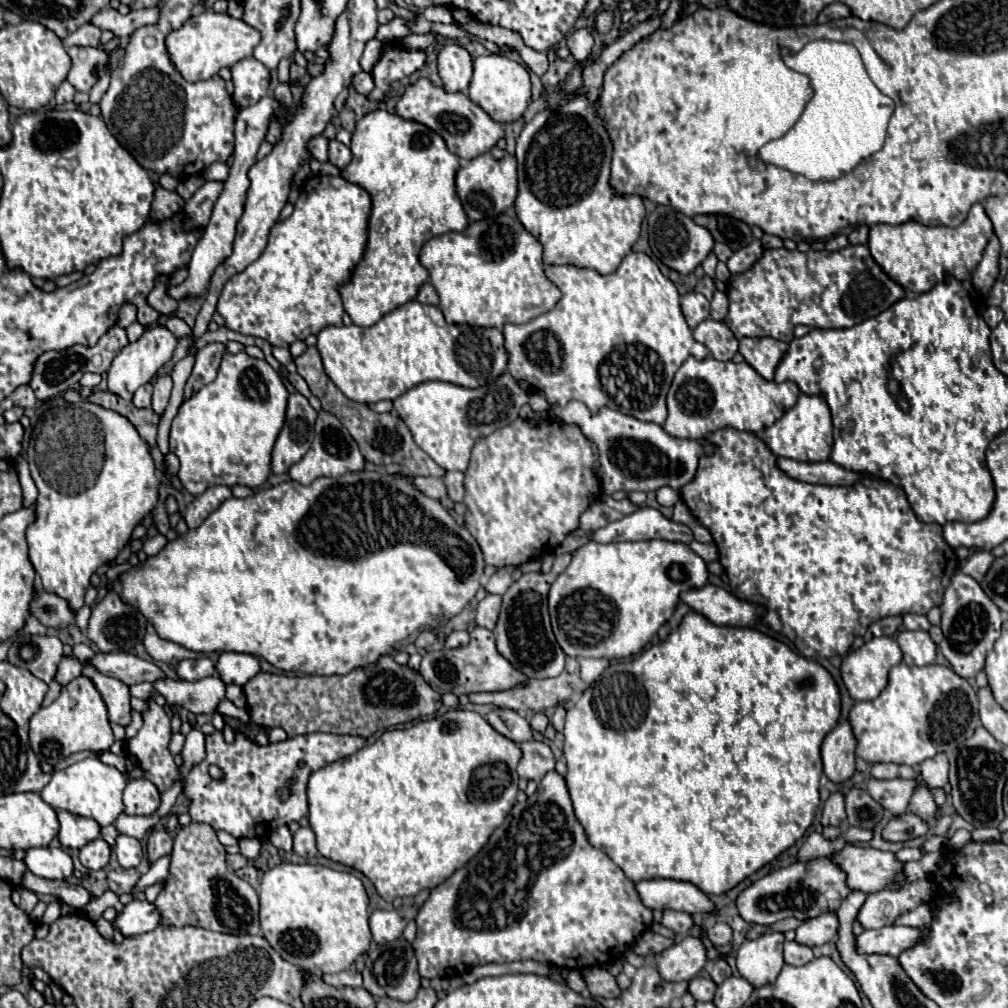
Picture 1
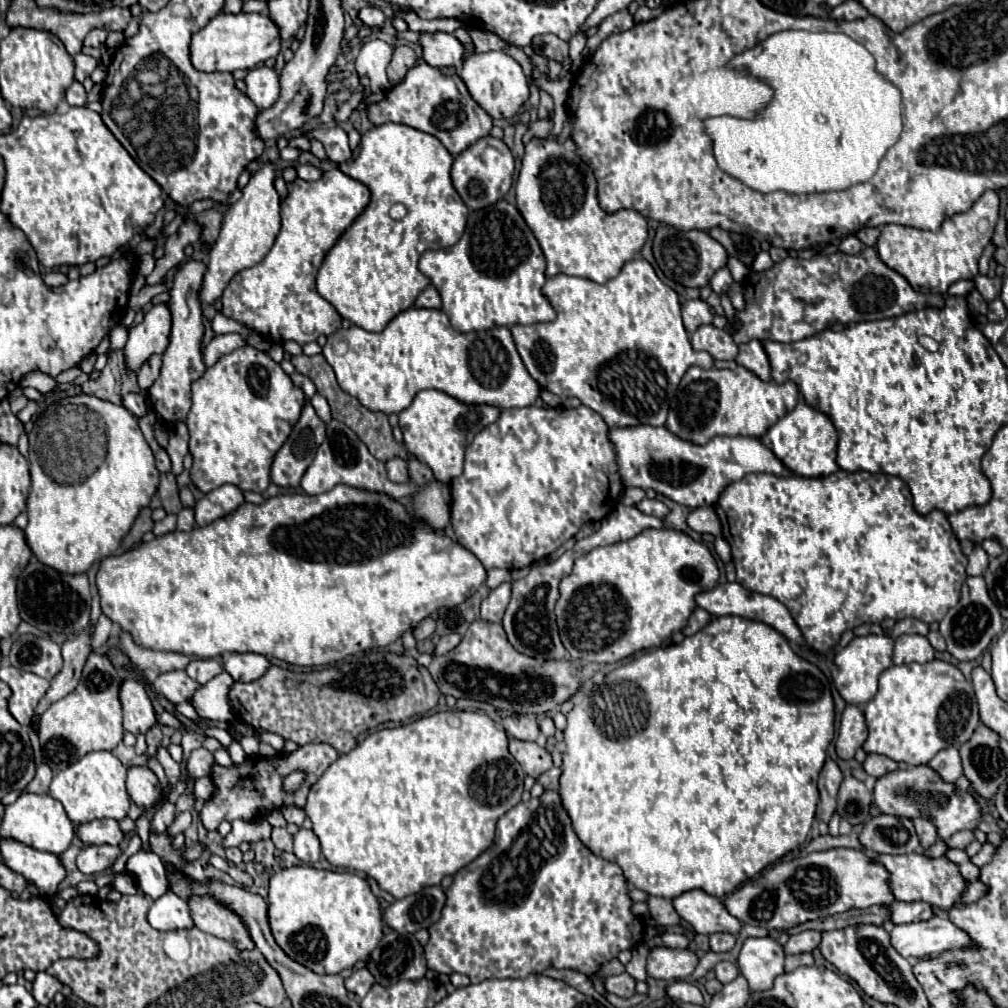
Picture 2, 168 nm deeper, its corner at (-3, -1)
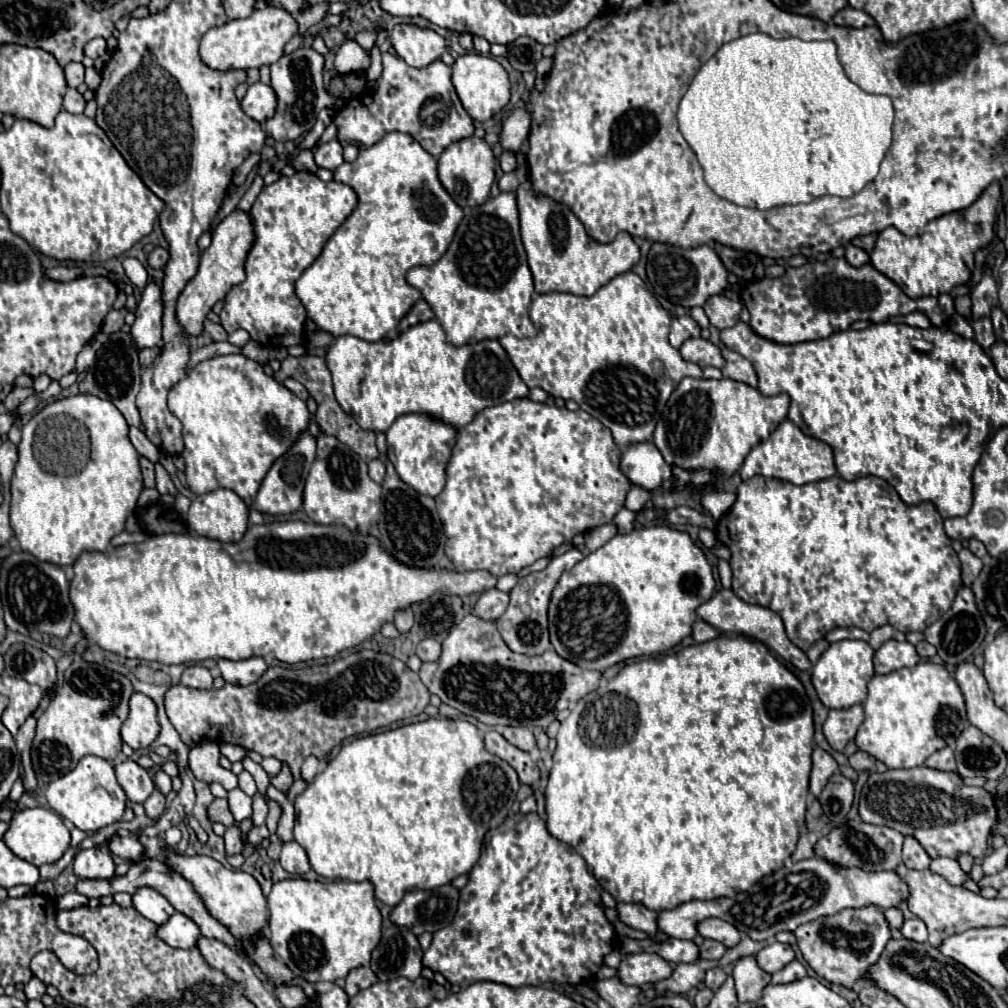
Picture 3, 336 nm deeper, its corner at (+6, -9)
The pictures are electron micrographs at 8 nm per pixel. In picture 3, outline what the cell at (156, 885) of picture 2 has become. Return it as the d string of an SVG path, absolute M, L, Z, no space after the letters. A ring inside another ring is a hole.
M142 887L134 897L134 907L150 921L154 921L156 925L162 925L164 921L168 921L168 917L172 913L176 913L176 909L168 903L168 899L164 899L160 893L156 893L150 887Z

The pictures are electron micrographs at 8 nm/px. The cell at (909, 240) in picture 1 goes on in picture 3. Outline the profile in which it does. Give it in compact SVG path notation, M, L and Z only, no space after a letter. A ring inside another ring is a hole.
M990 183L982 195L966 209L946 213L928 223L926 231L916 237L906 237L896 227L888 227L878 235L878 241L870 253L872 265L890 277L900 289L916 299L924 295L938 297L948 293L956 285L968 283L974 271L974 255L978 249L984 249L994 239L996 207L1000 201L1000 183Z

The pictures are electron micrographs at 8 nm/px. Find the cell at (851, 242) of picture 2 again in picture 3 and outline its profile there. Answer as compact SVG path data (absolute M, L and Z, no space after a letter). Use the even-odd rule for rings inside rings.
M846 245L846 261L854 267L860 267L860 265L866 265L870 263L870 255L860 249L860 247L854 247L854 245Z

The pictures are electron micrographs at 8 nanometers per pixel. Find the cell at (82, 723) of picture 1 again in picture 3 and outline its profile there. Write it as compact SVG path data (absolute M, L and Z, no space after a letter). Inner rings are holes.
M74 659L64 673L64 685L48 709L38 717L36 737L32 741L32 767L44 785L70 773L80 757L98 755L114 761L122 749L120 727L128 717L128 701L134 693L132 683L102 665Z

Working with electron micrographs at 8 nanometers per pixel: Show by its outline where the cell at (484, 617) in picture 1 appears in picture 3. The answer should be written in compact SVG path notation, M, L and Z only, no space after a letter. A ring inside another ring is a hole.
M490 589L478 597L478 603L474 605L474 613L486 621L494 621L504 613L506 607L508 607L508 593Z

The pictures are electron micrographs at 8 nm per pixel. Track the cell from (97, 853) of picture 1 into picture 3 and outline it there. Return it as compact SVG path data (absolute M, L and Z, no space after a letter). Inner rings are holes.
M82 849L74 857L74 873L80 879L110 879L114 875L114 867L110 851Z

